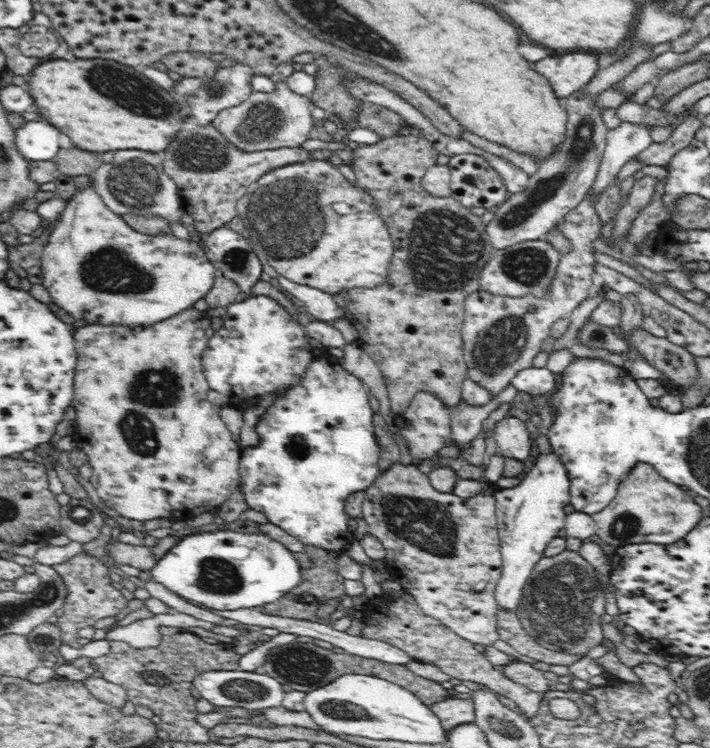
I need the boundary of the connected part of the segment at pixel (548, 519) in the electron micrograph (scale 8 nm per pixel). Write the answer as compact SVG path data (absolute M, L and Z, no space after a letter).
M554 452L540 454L518 485L496 490L495 506L503 565L494 598L498 608L504 609L505 613L515 612L519 607L526 579L532 574L534 565L543 557L548 543L558 537L558 531L565 527L567 515L564 508L571 500L569 491L568 473Z

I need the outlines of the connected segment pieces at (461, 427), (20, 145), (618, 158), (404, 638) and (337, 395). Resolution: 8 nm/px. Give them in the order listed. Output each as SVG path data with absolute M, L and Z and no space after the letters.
M512 385L506 386L500 394L491 398L491 401L484 406L472 406L464 400L460 402L450 411L451 438L450 441L456 443L456 447L460 449L470 448L471 440L481 431L482 423L490 416L490 412L494 412L496 408L500 408L506 402L512 402L517 396L516 387Z
M26 121L15 130L15 147L29 161L52 161L60 148L60 132L44 122Z
M622 122L608 129L606 146L593 186L595 193L588 193L597 202L599 194L614 181L620 168L653 143L649 128L640 123Z
M405 592L403 596L389 599L385 603L380 596L370 598L368 601L361 609L364 611L362 636L398 647L412 659L423 661L424 664L435 664L446 674L449 674L450 678L454 678L454 686L458 686L458 682L463 680L487 686L487 688L515 702L520 708L520 715L525 719L532 720L540 713L542 693L533 692L528 687L506 678L504 673L495 670L485 655L474 649L474 643L458 636L438 619L429 617L410 593Z
M314 359L306 366L306 372L300 374L298 384L288 388L286 394L278 396L261 416L256 427L258 445L241 450L238 484L246 503L262 512L270 523L285 530L305 547L338 551L344 534L348 532L350 516L345 513L346 500L356 492L365 492L378 476L380 449L368 394L363 382L342 368L341 364Z

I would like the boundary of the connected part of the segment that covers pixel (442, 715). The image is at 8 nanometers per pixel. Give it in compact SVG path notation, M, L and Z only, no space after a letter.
M447 699L429 707L434 714L438 715L442 727L446 732L460 724L473 723L475 721L475 708L473 700Z

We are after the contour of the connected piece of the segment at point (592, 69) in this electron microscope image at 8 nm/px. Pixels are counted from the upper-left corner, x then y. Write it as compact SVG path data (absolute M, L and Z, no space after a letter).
M570 52L534 62L538 70L564 100L584 88L598 72L598 58L590 52Z

